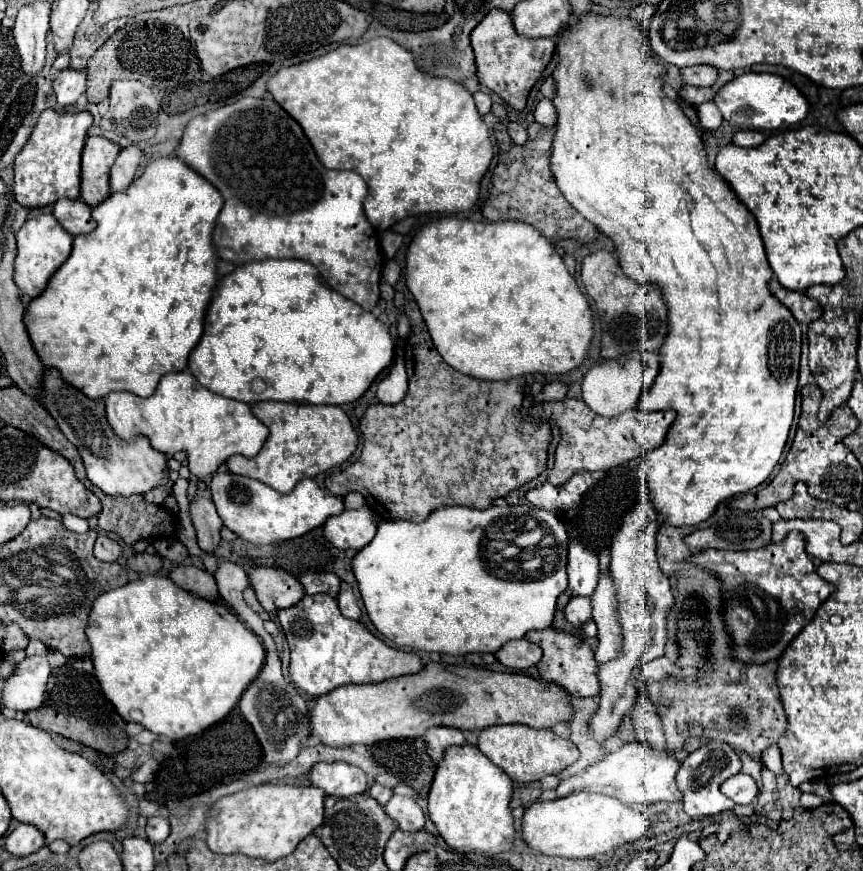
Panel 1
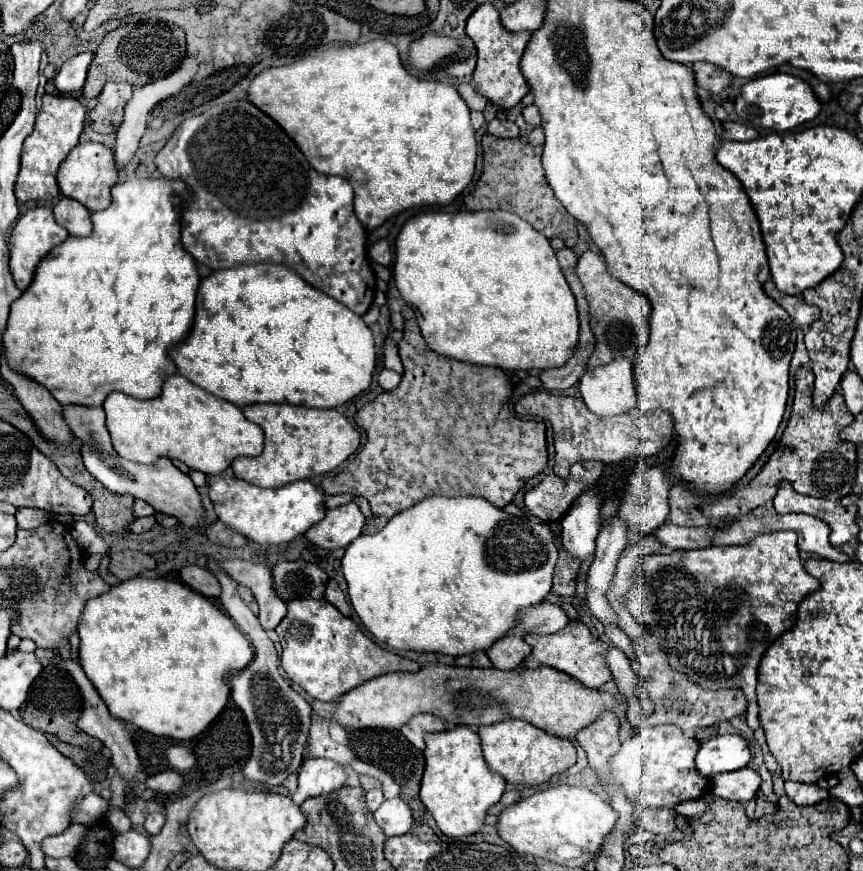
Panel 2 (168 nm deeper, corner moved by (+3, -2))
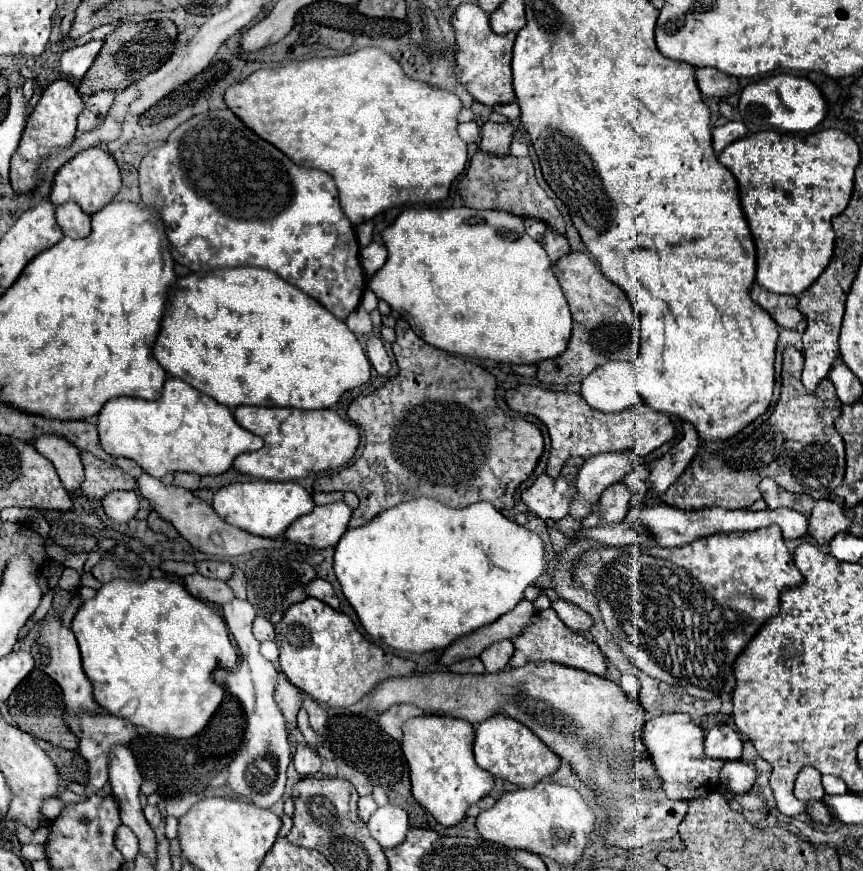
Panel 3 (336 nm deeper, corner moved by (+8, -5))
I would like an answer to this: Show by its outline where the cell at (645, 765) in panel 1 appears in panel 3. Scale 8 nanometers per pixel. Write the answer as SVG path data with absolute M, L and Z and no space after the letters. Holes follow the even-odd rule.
M663 714L645 722L643 744L651 756L651 762L657 770L661 788L667 794L667 798L695 800L719 788L719 770L723 762L705 758L703 740L705 732L695 722L691 722L687 714Z

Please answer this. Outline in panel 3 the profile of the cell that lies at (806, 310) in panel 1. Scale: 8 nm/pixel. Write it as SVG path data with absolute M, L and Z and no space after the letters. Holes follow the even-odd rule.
M753 284L751 288L751 298L765 308L773 320L777 320L779 326L789 328L789 330L797 330L803 332L807 328L807 318L805 314L799 310L797 306L797 298L795 296L781 296L781 294L773 294L765 288L761 288L759 284Z

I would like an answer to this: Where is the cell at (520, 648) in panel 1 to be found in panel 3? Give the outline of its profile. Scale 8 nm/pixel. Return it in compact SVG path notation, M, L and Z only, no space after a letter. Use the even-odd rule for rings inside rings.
M501 640L501 642L491 644L487 650L483 650L483 654L479 658L485 664L487 672L501 672L503 668L507 668L513 652L515 652L515 648L513 648L511 640Z

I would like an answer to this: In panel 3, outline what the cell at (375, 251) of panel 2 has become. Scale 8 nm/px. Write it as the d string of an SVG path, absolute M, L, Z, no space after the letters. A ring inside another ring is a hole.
M369 244L369 246L361 248L359 258L361 258L363 272L371 278L371 276L385 264L385 260L387 260L387 250L385 250L385 246L381 246L381 244Z

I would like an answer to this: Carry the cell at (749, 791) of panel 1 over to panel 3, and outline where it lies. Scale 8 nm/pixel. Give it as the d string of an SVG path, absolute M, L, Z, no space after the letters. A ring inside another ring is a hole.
M729 762L721 768L721 790L733 796L743 796L755 784L755 768L745 762Z

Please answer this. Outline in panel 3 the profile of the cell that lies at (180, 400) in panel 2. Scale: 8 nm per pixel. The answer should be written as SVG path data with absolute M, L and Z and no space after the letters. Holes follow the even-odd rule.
M169 376L163 394L147 402L143 398L111 398L97 414L101 446L107 454L135 460L147 474L163 478L167 472L195 472L199 476L225 474L239 454L255 452L263 440L241 428L231 410L211 396L201 394L181 378Z

